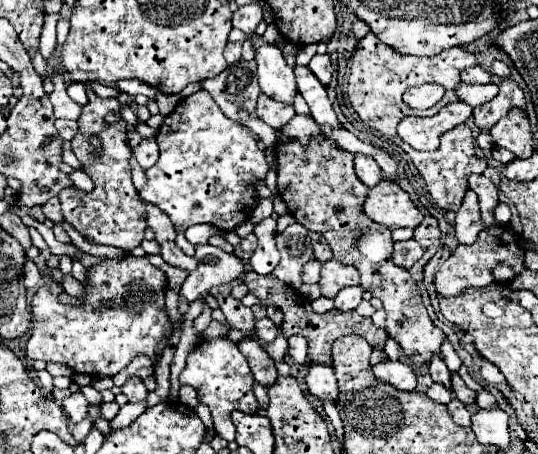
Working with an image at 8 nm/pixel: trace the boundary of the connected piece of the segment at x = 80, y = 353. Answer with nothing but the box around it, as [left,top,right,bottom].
[25,256,171,376]

